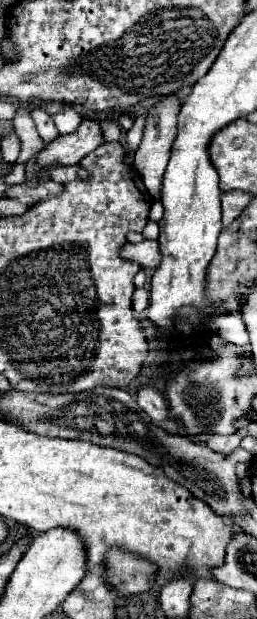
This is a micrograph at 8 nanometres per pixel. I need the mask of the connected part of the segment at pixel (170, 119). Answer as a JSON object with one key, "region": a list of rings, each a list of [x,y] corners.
{"region":[[[169,96],[151,106],[151,114],[147,118],[147,128],[143,132],[143,140],[137,148],[137,152],[133,154],[133,168],[135,168],[135,172],[139,172],[143,184],[153,200],[159,200],[159,196],[161,196],[161,180],[163,180],[163,172],[165,172],[169,154],[171,154],[171,144],[173,144],[175,132],[177,132],[179,106],[181,106],[181,102],[175,96]]]}

